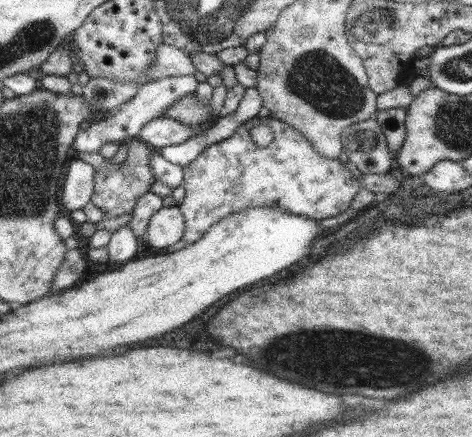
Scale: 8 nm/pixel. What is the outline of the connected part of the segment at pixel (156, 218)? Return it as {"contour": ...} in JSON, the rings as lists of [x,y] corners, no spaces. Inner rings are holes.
{"contour":[[[171,204],[162,206],[150,216],[146,228],[149,247],[154,249],[170,247],[181,240],[184,231],[185,222],[181,210]]]}

